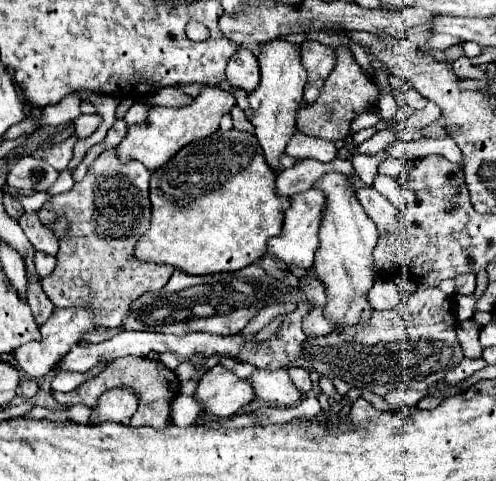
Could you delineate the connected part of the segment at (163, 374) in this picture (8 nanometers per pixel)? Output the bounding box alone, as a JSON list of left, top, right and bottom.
[53,356,179,428]

